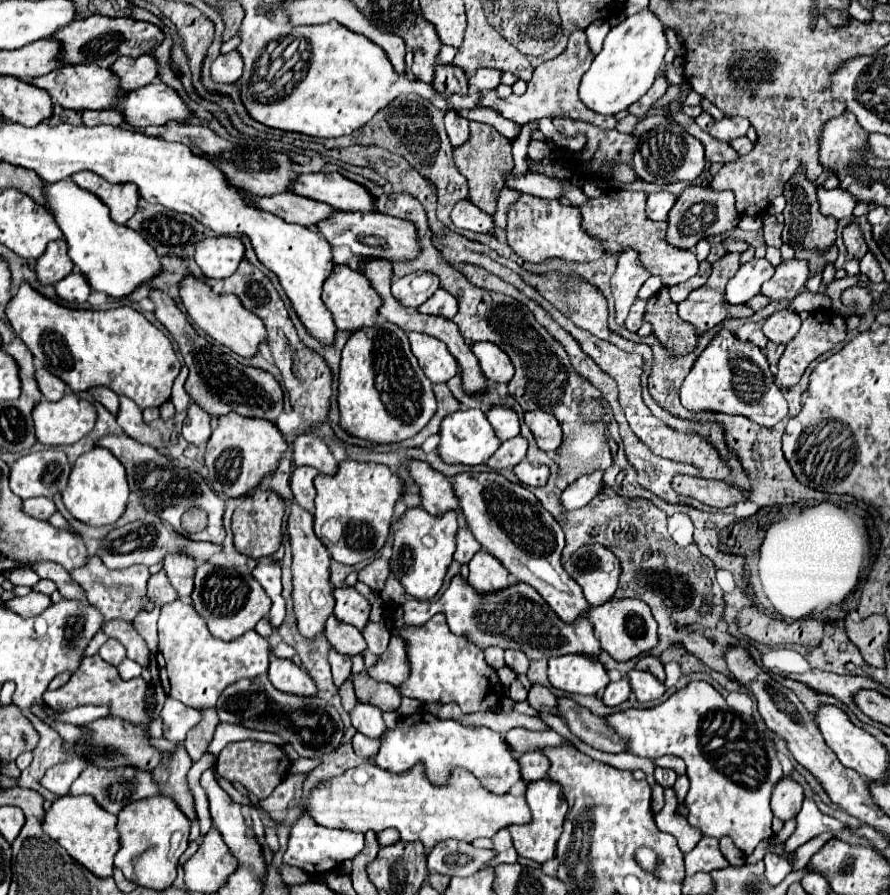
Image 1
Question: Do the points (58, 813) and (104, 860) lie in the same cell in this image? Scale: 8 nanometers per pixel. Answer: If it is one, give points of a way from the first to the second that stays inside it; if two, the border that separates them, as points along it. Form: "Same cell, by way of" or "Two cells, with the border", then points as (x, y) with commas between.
Same cell, by way of (93, 835)

